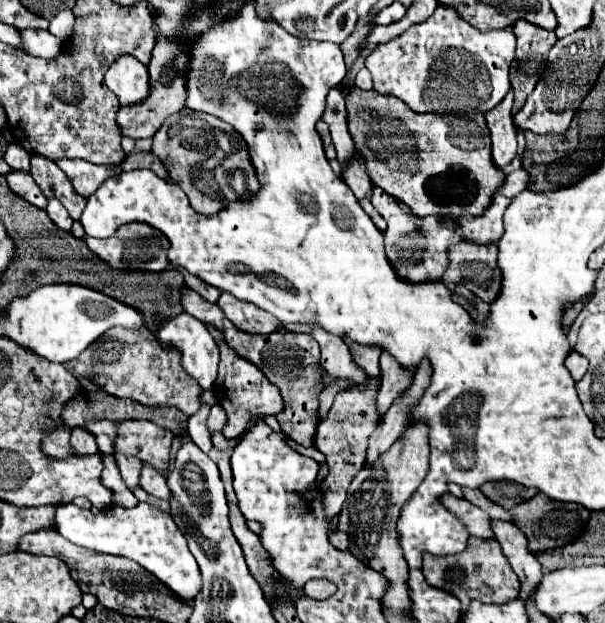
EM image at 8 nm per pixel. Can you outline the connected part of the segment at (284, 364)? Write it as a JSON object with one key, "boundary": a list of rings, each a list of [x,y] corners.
{"boundary":[[[187,289],[183,293],[183,309],[199,319],[201,323],[213,325],[217,331],[223,331],[225,343],[243,359],[251,361],[257,365],[263,375],[281,391],[283,397],[283,411],[277,413],[277,421],[281,429],[297,443],[309,447],[311,437],[315,435],[317,423],[319,423],[319,393],[321,393],[321,383],[323,383],[323,369],[319,369],[319,345],[313,339],[313,335],[307,333],[271,333],[271,335],[249,335],[243,331],[237,331],[237,327],[223,315],[223,311],[207,303],[203,297],[199,297],[195,291]]]}

